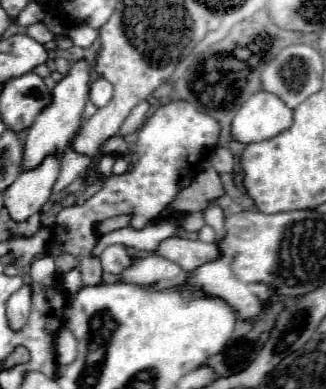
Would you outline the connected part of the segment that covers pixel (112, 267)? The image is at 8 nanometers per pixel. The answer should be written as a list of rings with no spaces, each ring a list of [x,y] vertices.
[[[110,245],[100,255],[102,269],[108,273],[116,273],[116,275],[122,273],[124,267],[128,267],[128,261],[130,261],[130,255],[124,245]]]

